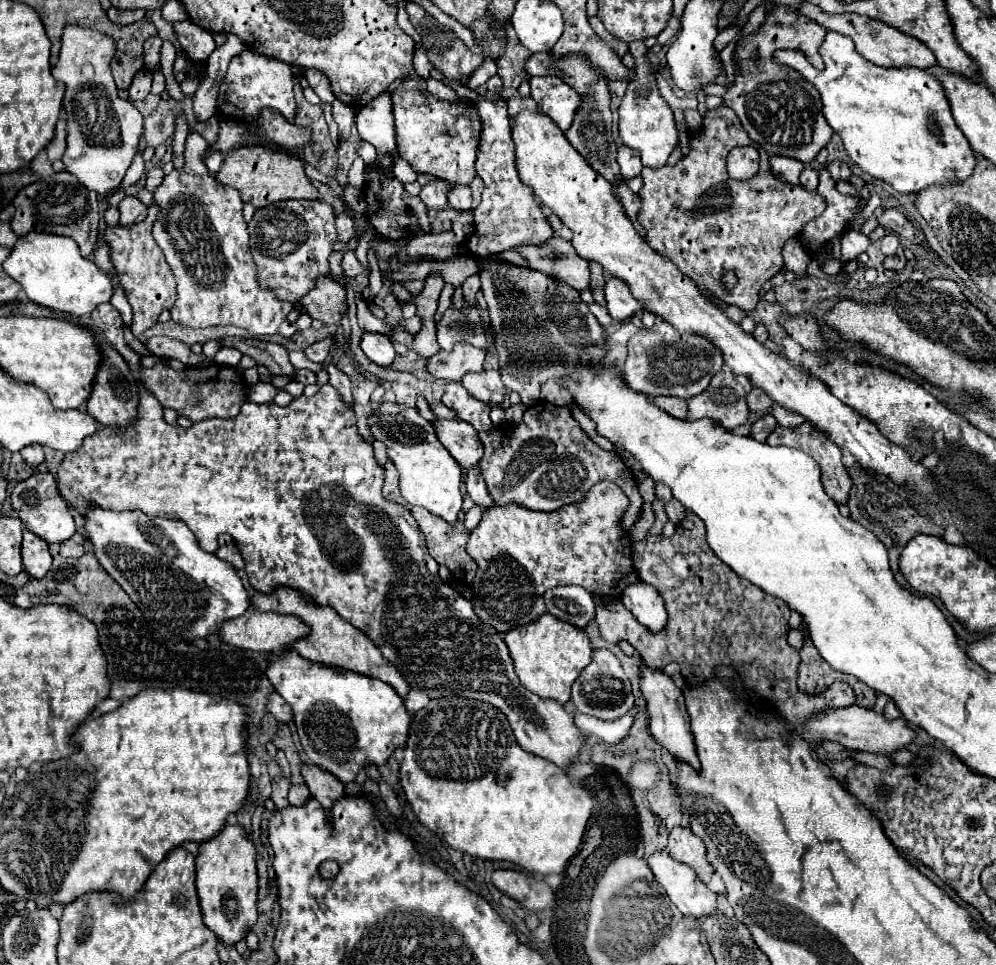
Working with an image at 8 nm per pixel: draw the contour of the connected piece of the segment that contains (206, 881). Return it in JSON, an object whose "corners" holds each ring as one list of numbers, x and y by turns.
{"corners":[[224,825,224,829,214,839,200,845,200,855,196,859,196,889,204,925,214,931,226,947,242,941,258,919,258,875,256,849,240,825]]}

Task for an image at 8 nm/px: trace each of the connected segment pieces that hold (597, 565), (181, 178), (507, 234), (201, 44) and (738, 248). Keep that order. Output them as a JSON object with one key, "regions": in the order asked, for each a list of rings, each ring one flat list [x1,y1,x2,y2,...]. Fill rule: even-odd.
{"regions":[[[600,481,588,495,574,505,564,505,554,513,528,511,520,505,490,507,484,511,480,525,470,533,466,553,476,561,478,571,472,583,472,605,476,615,492,625,498,633,508,633,512,627,534,623,540,615,546,613,544,593,558,585,580,585,590,591,596,603,610,599,620,599,622,591,638,583,640,577,632,563,632,539,630,533,622,529,620,519,628,509,628,497,612,481]],[[190,133,184,167,168,173,154,191,160,215,154,221,152,233,178,283,178,299,170,309,172,319,192,329,236,325,256,335,276,333,294,305,258,285,258,269,250,255,250,235,242,219,240,195,208,173,202,161,206,151,206,139]],[[486,93,478,97,476,107,482,117,476,173,484,181,484,191,480,205,474,209,474,237,478,241,466,241,464,249,470,255,494,255,520,245,542,245,554,235,554,229,542,215,540,205,534,201,532,189,518,179,506,101,498,93]],[[180,21,180,23,174,23,172,27,174,27,178,43,184,49,186,57,196,65,204,65,208,55,216,49,212,33,204,31,192,21]],[[730,107,708,111,702,131,690,139,688,157,674,167,642,169,642,209,638,213,638,221,648,233,646,243,654,251,672,259,684,275,694,279,700,291,710,291,724,303,744,311,756,307,762,285,784,265,780,253,784,243,826,207,820,193,776,179,768,167,770,155,758,143,754,145,760,153,758,173,748,181,730,179,726,171,730,149,752,143],[724,269,732,269,738,275,738,285,730,291,722,285]]]}

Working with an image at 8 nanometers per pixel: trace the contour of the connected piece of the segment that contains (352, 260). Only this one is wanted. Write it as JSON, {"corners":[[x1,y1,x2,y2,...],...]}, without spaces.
{"corners":[[346,251,344,253,344,257,342,257,342,269,344,269,344,275,346,277,356,277,356,275,360,275,364,271,364,267,356,259,354,251]]}

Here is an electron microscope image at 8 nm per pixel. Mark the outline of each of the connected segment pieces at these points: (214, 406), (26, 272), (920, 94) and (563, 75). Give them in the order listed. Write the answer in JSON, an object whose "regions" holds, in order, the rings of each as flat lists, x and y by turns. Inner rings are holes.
{"regions":[[[158,361,152,369,142,367,142,381,148,391,156,395,162,407,172,407,174,411,188,415,192,421,202,421,210,417,234,417,240,413,240,407,246,401,246,391,240,383,242,379,232,367,210,365,206,369,174,371,172,367]],[[32,231,20,237,12,255,4,261,4,271,22,285,32,303,70,317,90,315,100,303,108,303,114,293,108,273,82,257,74,239,62,235]],[[828,31,826,41,822,43,820,55,826,63,824,71,818,71,816,67,812,67,800,51,778,51,776,61,788,67,794,67,806,81,810,81,820,91,826,123,834,129,834,133,842,137,850,159,860,169,864,169,876,179,886,181,898,193,904,193,904,195,920,193,928,185,966,181,972,175,976,167,974,151,950,113,950,103,946,99,942,83,932,73,916,67,886,69,886,67,872,65,854,49,852,39,834,31]],[[536,53,528,59,528,71,530,75,556,75,570,87,574,87,578,93,586,93,582,97,582,105,576,109,574,123,566,131,568,141,572,147,588,161,588,165,600,173,604,179,608,179,612,185,622,181,618,163,616,163,616,143,612,139,612,111,610,111,610,87,604,79,604,73,588,61,584,55,568,55,568,57,556,57,554,53]]]}

